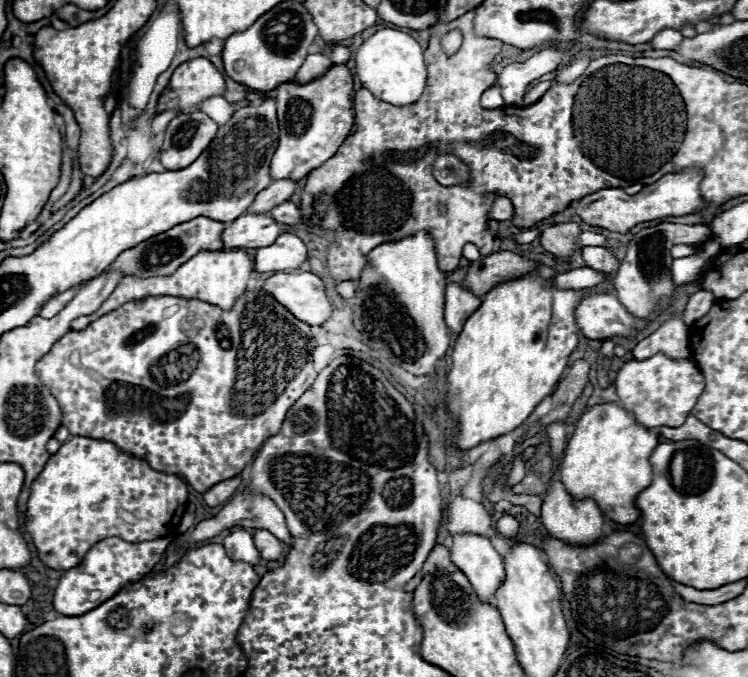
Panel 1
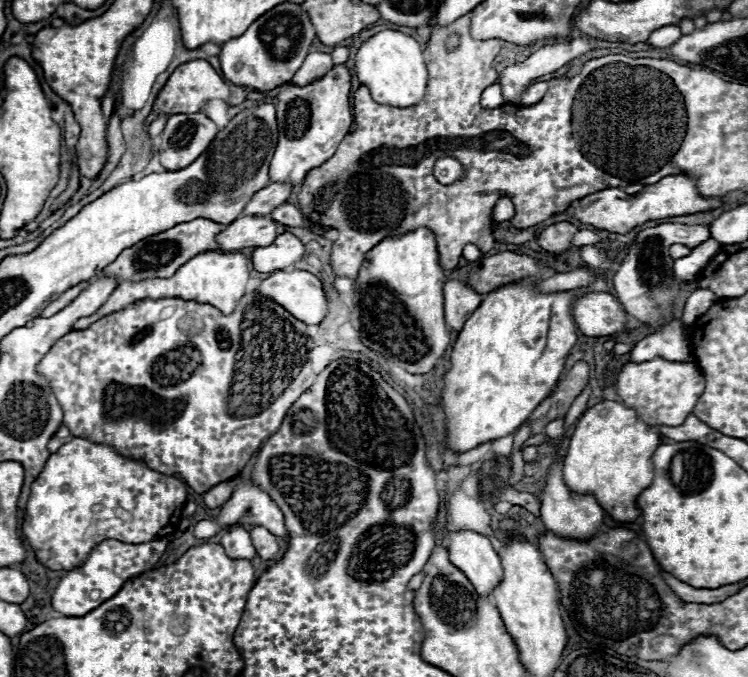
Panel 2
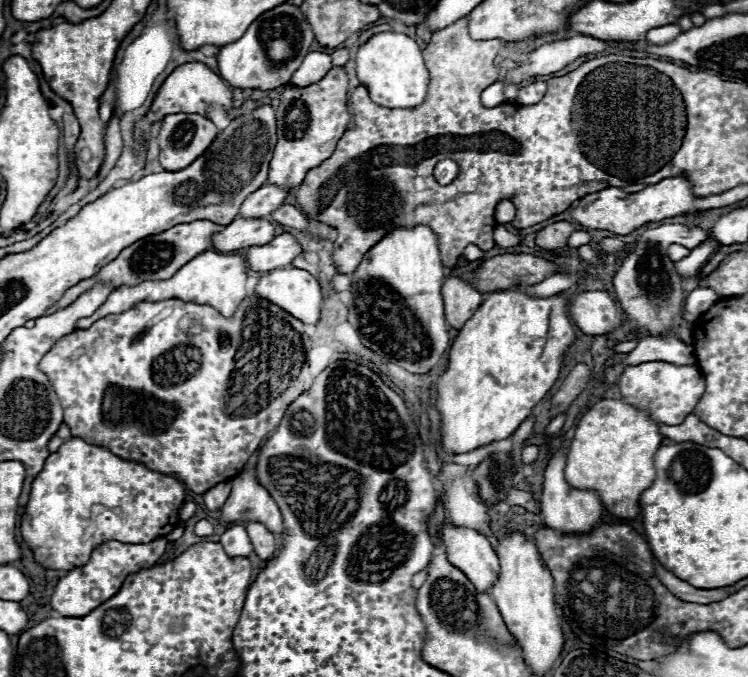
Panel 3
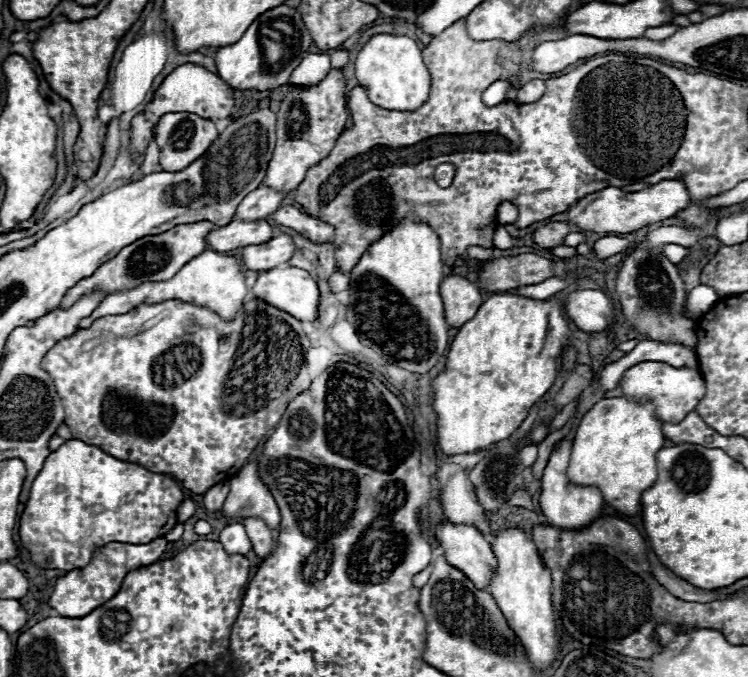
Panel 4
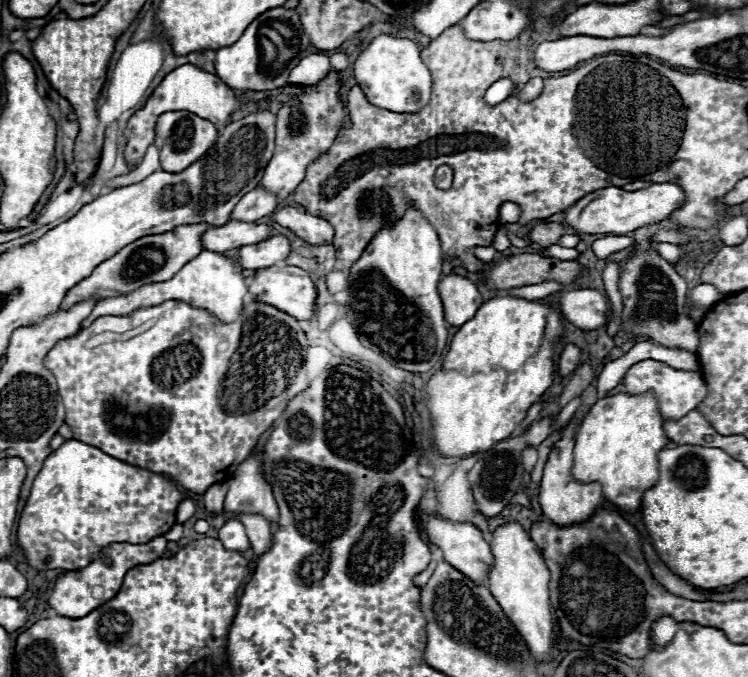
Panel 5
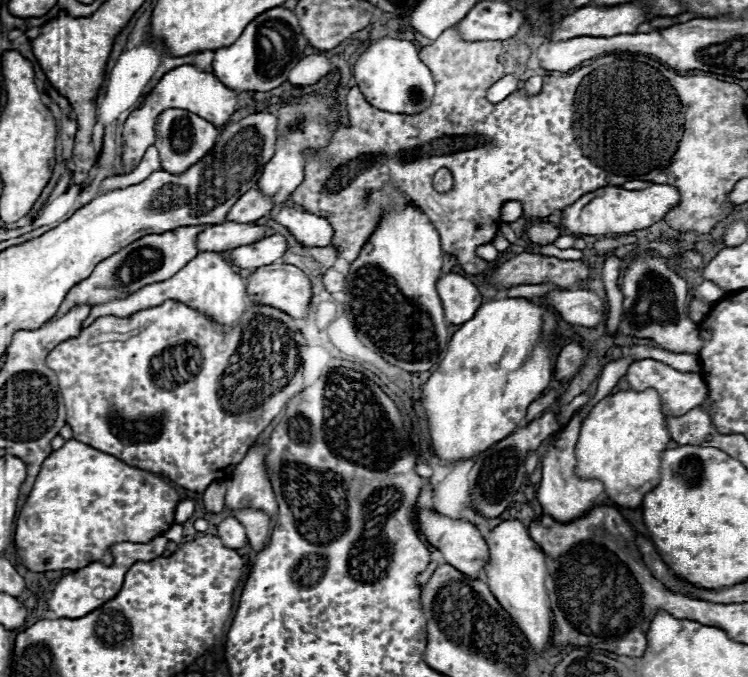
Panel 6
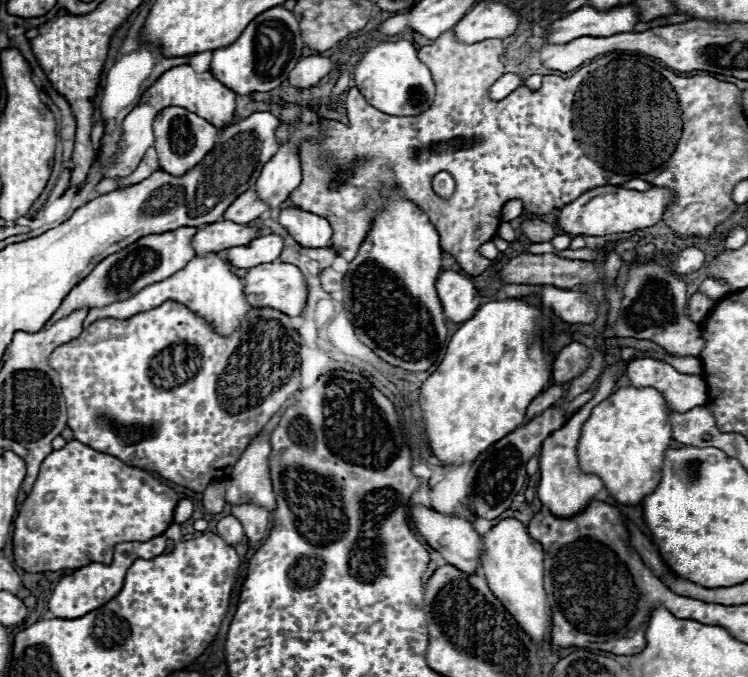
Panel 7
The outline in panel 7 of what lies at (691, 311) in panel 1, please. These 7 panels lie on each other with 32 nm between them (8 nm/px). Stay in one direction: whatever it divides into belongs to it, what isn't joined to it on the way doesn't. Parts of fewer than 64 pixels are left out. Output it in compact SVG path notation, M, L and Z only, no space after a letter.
M706 278L698 290L714 300L724 298L728 292L732 292L732 288L728 288L728 284L724 284L722 280L716 280L716 278Z

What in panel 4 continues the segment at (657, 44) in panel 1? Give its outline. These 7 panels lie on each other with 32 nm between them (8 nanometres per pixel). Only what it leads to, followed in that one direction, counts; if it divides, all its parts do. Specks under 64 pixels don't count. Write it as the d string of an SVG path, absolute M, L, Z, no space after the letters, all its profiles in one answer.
M656 26L656 28L646 28L644 36L650 40L664 40L676 32L676 26Z

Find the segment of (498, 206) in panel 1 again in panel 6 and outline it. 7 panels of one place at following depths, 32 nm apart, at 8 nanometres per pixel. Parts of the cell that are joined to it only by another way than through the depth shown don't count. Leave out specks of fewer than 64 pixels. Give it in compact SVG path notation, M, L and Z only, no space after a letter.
M510 200L502 206L502 222L514 222L522 216L522 204L516 202L516 200Z

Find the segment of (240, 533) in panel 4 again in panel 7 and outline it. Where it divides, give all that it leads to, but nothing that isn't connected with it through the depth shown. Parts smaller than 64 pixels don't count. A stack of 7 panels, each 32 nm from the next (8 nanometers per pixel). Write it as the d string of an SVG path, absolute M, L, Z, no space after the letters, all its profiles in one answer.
M226 516L218 522L218 536L224 538L228 544L236 546L238 542L242 542L244 538L244 530L242 530L242 524L234 518L234 516Z

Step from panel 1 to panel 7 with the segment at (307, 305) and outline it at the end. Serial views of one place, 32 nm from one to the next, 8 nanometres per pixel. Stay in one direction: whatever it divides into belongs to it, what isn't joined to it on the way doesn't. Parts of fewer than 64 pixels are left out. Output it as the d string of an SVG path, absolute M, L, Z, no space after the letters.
M284 262L260 264L244 274L244 296L252 308L276 308L278 312L284 312L288 316L300 316L306 302L304 276L292 264L284 264Z

